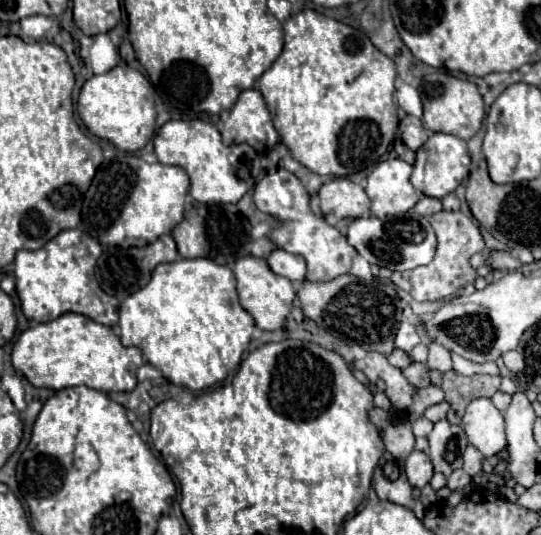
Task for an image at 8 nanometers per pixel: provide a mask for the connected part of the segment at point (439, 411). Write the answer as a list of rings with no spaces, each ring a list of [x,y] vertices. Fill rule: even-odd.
[[[439,403],[439,405],[433,405],[433,407],[429,407],[427,411],[425,411],[425,417],[429,417],[429,421],[439,421],[439,419],[443,419],[445,415],[447,415],[447,411],[449,411],[449,405],[447,403]]]

